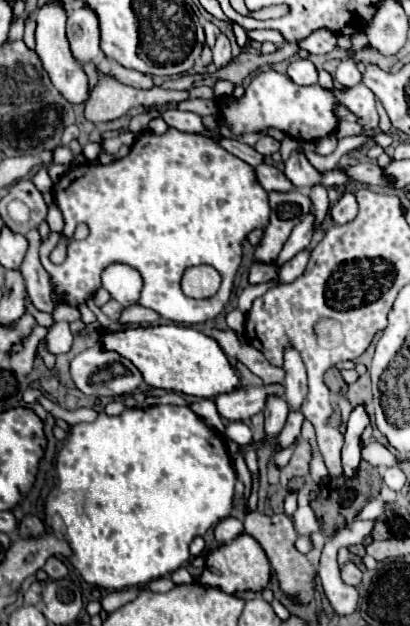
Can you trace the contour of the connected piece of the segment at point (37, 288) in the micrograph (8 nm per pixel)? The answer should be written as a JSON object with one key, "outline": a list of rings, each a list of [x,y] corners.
{"outline":[[[31,229],[29,233],[25,233],[25,239],[29,241],[29,249],[27,249],[27,255],[25,255],[23,265],[21,265],[21,275],[25,279],[29,299],[35,305],[35,309],[51,313],[53,307],[55,307],[55,303],[51,299],[49,275],[41,267],[39,253],[37,253],[39,251],[39,243],[41,243],[41,235],[39,235],[37,229]]]}

